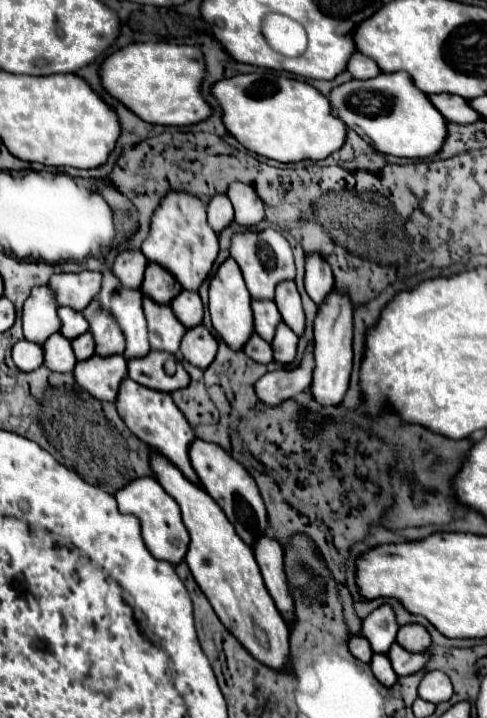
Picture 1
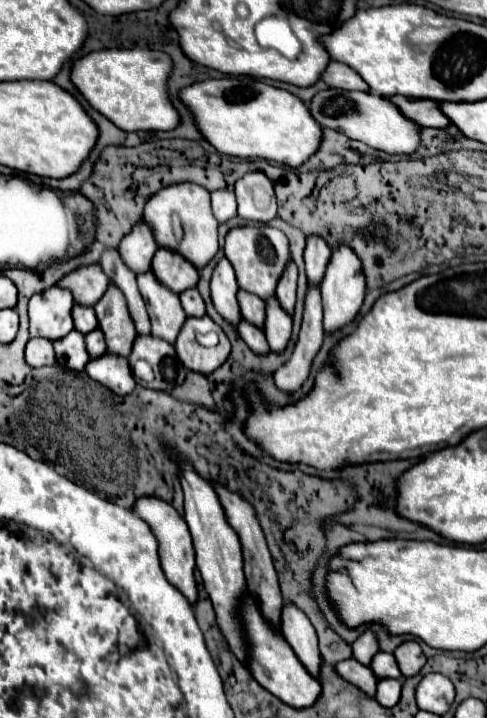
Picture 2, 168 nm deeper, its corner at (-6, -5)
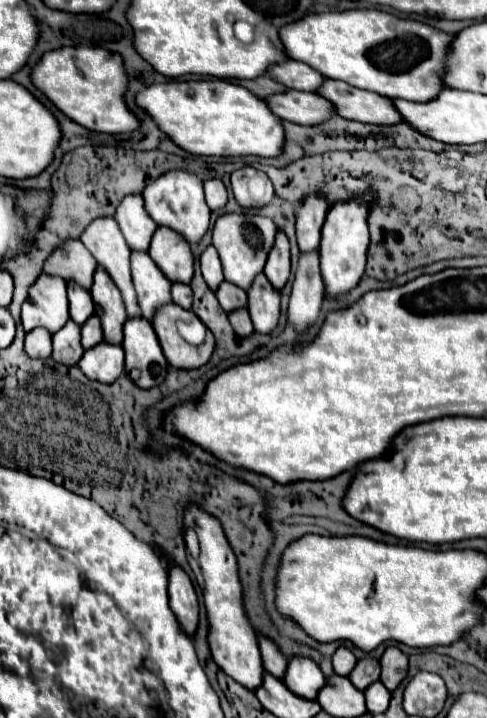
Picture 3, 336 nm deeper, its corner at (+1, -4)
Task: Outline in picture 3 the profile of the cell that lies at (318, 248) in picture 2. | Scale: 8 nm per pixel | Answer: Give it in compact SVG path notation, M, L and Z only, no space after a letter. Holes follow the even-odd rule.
M308 194L296 208L296 234L300 252L312 252L320 244L320 230L326 220L328 200L322 194Z

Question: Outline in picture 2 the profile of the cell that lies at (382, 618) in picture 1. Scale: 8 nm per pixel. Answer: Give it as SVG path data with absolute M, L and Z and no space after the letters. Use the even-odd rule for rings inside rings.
M367 629L355 643L351 643L351 647L353 647L353 657L369 665L373 657L379 653L379 637L375 635L375 631Z

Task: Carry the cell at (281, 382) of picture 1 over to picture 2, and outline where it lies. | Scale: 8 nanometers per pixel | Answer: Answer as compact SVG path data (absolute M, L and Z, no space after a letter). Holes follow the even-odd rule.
M309 287L307 297L305 297L303 325L299 331L299 339L297 339L297 345L293 349L293 355L273 375L273 381L275 381L279 391L293 395L293 393L301 391L301 387L305 385L305 381L311 373L313 359L319 353L323 337L325 337L321 319L323 319L323 311L321 311L319 287Z

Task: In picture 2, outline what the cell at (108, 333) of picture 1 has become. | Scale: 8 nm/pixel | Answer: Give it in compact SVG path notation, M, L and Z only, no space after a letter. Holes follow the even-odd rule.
M109 285L103 299L99 299L99 303L95 303L93 309L99 319L99 329L105 335L107 353L129 357L137 331L131 323L131 315L127 311L123 293L115 285Z

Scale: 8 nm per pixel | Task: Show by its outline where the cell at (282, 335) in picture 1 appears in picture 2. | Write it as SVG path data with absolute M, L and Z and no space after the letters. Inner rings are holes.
M277 299L267 301L267 323L265 323L265 335L269 341L269 347L273 353L283 353L285 347L291 341L293 323L291 317L279 307Z

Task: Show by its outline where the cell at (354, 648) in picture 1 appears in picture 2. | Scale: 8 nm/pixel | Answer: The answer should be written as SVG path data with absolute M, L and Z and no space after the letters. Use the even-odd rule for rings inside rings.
M345 659L345 661L339 661L335 665L335 669L339 671L339 675L343 675L343 679L347 679L349 683L353 683L355 687L359 687L361 691L365 691L367 695L373 695L375 693L375 685L377 685L377 679L375 679L375 673L371 667L359 663L357 659Z

